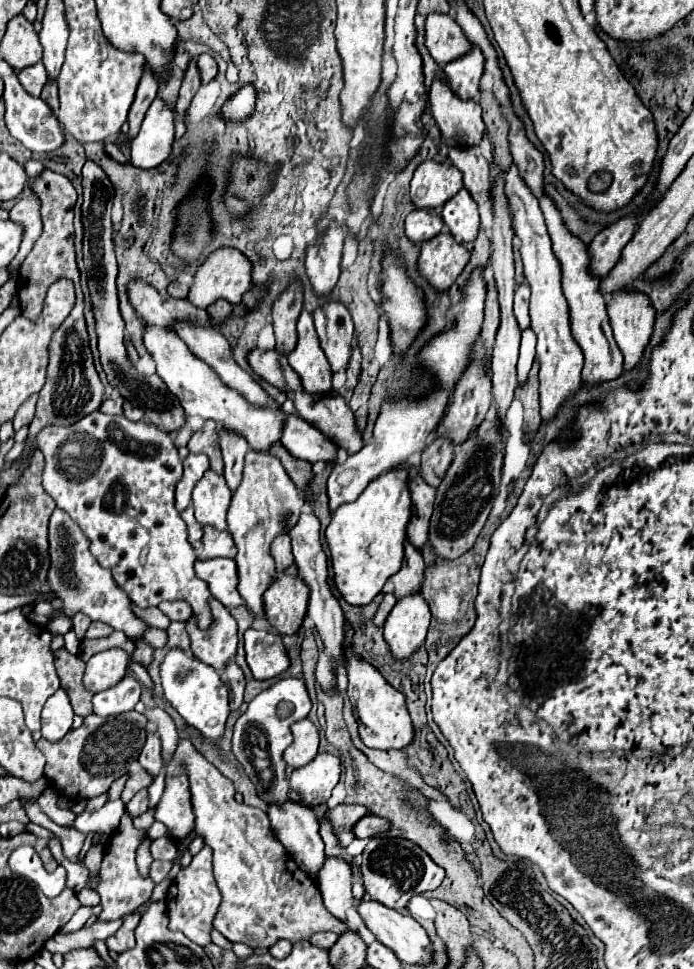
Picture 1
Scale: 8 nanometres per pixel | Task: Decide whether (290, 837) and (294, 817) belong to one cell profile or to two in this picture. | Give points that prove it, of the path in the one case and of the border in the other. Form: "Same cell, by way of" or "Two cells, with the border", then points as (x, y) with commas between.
Same cell, by way of (293, 827)

